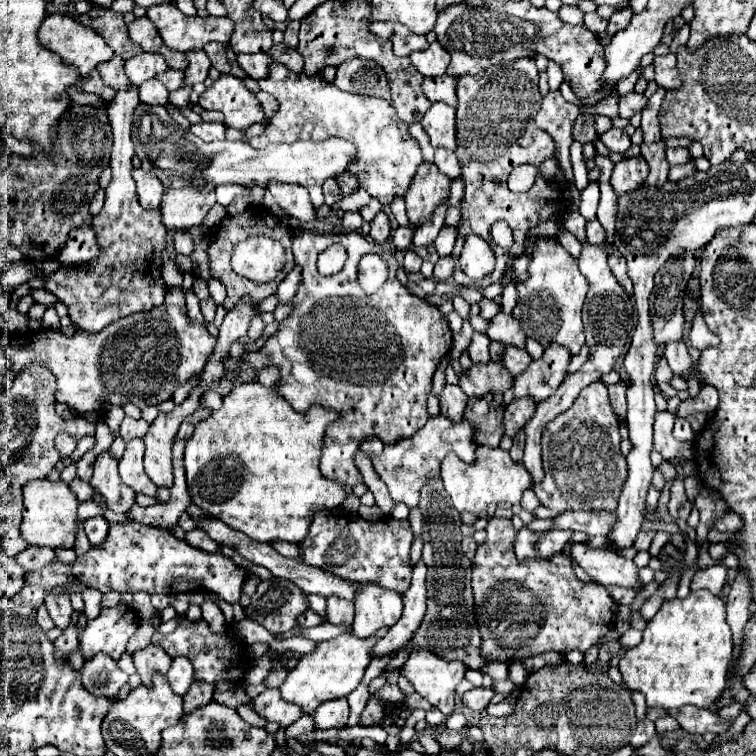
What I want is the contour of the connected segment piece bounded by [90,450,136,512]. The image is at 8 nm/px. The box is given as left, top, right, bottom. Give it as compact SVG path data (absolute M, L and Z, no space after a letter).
M102 452L94 462L94 476L90 480L92 488L104 496L108 508L114 512L128 512L136 502L136 492L126 486L118 476L118 460L110 452Z

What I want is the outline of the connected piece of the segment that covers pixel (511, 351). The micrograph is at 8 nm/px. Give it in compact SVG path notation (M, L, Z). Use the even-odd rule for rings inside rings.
M508 346L504 352L504 358L502 358L502 364L506 366L506 370L512 376L522 374L530 366L530 362L532 362L532 358L528 356L528 352L524 348L516 348L516 346Z

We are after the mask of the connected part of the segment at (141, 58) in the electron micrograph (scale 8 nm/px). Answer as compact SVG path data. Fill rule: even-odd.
M142 52L134 58L128 58L124 64L124 72L126 72L128 80L138 86L150 78L156 78L158 74L162 74L166 70L168 70L166 60L154 52Z

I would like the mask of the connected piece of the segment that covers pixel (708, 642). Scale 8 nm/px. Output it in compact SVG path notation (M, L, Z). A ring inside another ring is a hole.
M698 590L684 600L664 600L664 606L648 622L642 642L620 658L618 668L626 686L642 692L648 706L680 708L692 704L710 708L726 686L732 650L734 642L726 622L726 604L712 592Z

